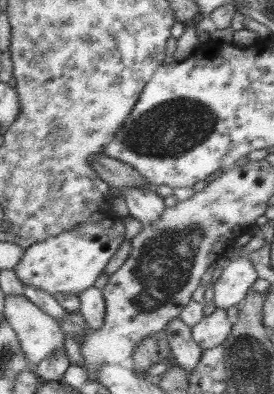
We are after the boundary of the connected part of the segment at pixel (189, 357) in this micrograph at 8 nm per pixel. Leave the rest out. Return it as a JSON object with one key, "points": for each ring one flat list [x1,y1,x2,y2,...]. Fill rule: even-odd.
{"points":[[180,318,170,320,165,329,174,361,190,375,197,369,203,349,192,339,191,327]]}

